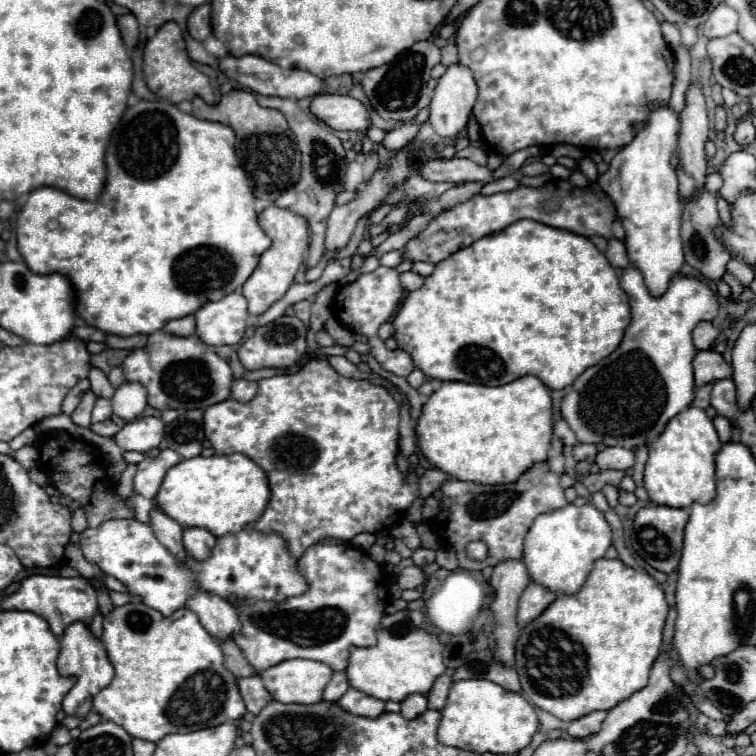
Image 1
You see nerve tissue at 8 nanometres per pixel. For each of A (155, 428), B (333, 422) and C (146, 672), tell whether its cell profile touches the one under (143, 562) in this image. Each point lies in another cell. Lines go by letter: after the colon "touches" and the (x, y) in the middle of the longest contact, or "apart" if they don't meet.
A: apart
B: touches (277, 534)
C: touches (160, 610)

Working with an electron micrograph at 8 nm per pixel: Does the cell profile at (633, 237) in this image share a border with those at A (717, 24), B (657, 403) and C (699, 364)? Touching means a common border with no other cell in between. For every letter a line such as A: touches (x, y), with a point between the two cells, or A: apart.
A: apart
B: touches (647, 287)
C: apart

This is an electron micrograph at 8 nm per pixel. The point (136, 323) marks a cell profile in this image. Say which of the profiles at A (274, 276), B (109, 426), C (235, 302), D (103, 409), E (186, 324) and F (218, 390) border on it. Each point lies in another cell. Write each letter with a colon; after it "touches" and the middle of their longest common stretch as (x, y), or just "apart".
A: touches (262, 252)
B: apart
C: touches (215, 300)
D: apart
E: touches (177, 318)
F: touches (154, 332)

